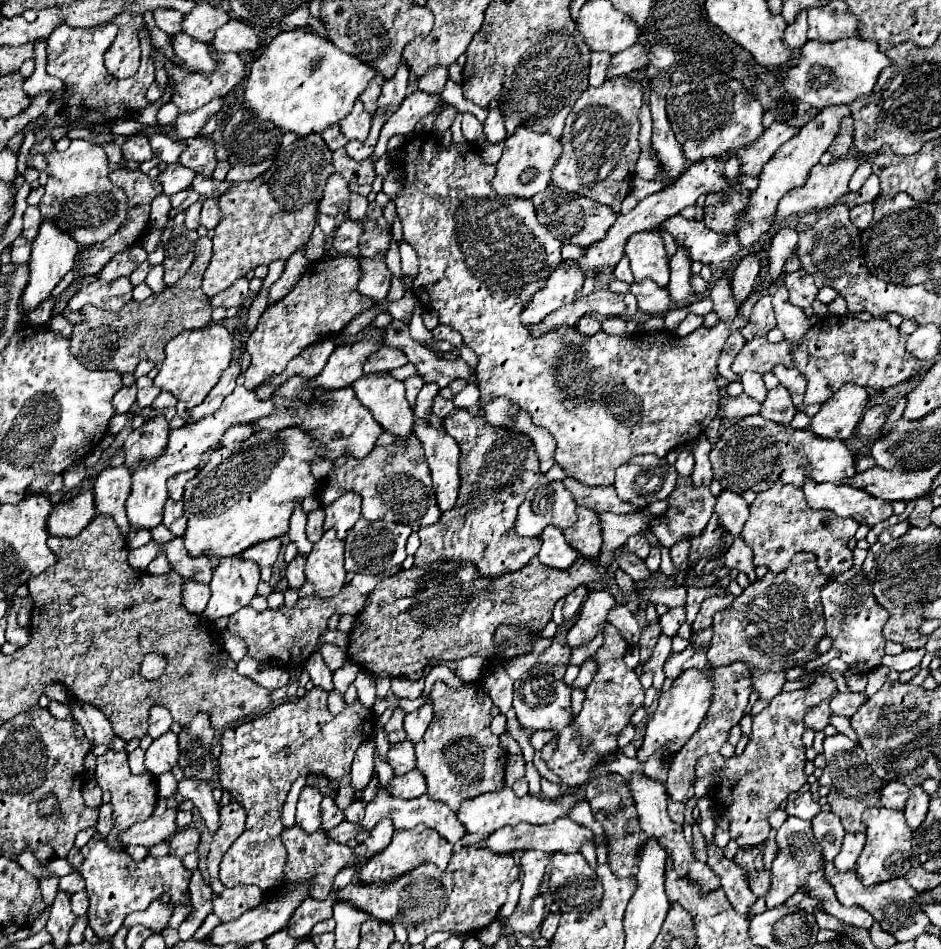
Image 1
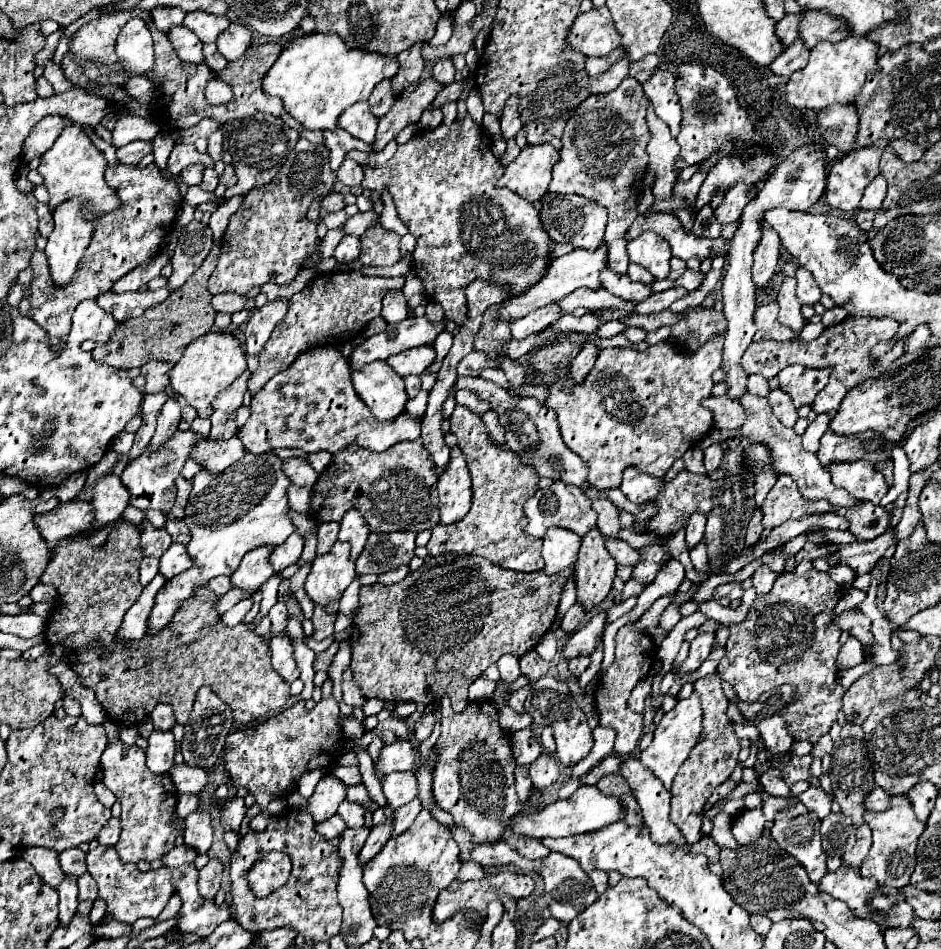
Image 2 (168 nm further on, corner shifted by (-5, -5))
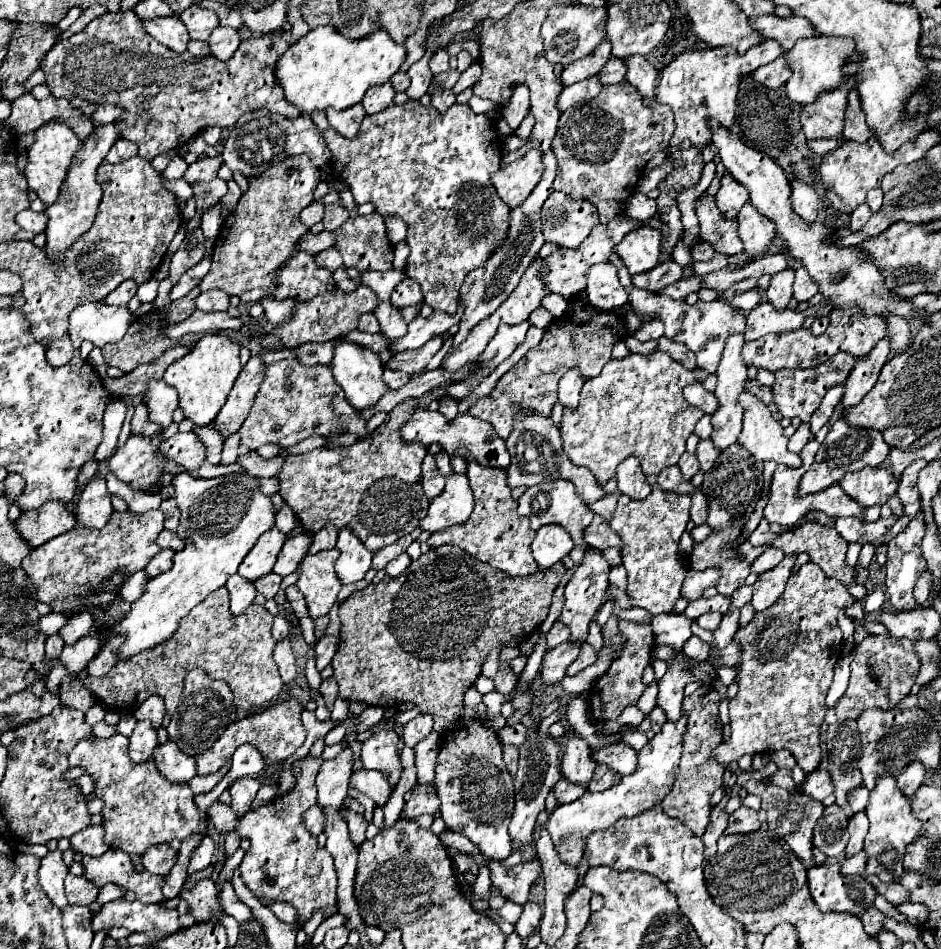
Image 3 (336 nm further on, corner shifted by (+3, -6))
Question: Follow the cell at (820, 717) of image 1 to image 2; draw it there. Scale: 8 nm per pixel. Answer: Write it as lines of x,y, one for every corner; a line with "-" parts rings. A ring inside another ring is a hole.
802,560
794,572
782,574
778,582
774,582
774,590
764,596
756,596
750,606
748,616
740,624
730,624
730,636
726,642
724,660
718,664
718,674
736,690
742,702
756,702
762,692
768,692
780,684
796,686
794,706
786,708
786,726
794,740
810,740
818,742
820,736
828,734
832,724
837,721
837,714
842,708
842,696
846,692
844,686
837,682
836,656
840,652
840,628
832,624
834,606
844,596
844,588
840,588
826,572
820,572
812,566
810,560

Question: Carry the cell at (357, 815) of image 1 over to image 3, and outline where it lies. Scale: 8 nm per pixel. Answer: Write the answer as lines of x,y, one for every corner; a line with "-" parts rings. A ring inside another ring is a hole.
326,807
324,811
324,833
328,837
326,849
334,857
338,871
338,909
342,915
350,917
346,927
350,931
362,931
362,917
358,913
358,905
354,899
354,875
356,875
356,859
358,847
350,841
346,819
342,819
340,809

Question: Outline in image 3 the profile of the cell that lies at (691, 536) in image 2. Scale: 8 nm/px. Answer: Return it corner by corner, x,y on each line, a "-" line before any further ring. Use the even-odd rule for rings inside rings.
696,489
694,495
692,495
690,519
692,519
696,525
702,525
702,523
706,523
706,515
708,515
708,511
706,511
706,495
702,495
702,491

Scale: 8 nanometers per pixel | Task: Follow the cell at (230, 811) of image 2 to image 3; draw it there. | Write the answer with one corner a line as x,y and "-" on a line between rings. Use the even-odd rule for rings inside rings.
304,757
294,761
294,787
284,793
282,797
272,799
270,803
246,813
240,821
234,817
234,811
228,805
222,805
220,801
212,803
206,809
206,815
212,819
214,827
220,833
228,833
238,829
240,835
250,839
250,847
246,851
246,857
240,865
240,875
246,883
246,887
262,899
274,899
274,901
286,901
290,903
300,917
300,925
312,917
314,911
332,911
336,907
336,885
338,877
334,871
334,861
330,853
322,847
318,847
316,837
308,833
308,829
302,823
304,811
308,811
312,805
316,805
316,775
322,765
322,757

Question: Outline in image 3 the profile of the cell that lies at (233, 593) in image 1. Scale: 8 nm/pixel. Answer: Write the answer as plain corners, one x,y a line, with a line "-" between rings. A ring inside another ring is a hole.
272,527
270,531
266,531
258,543
252,547
252,551
246,555
246,559
242,561
238,573
242,577
246,577
248,581
256,581
258,577
264,577
272,571
276,557
286,541
286,533
278,531
276,527

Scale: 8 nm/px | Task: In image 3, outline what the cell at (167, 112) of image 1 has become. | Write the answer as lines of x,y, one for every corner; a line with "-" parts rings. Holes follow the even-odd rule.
114,123
108,125
100,125
94,129
94,133
82,143
80,151
76,151
70,171
64,179
62,185
62,195
58,195
58,199
46,207
46,215
50,217
48,227
46,227
46,235
48,235
48,243
46,243
46,253
52,259
60,259
64,255
64,251
80,237
84,235
84,231
88,231
88,227
92,227
92,221
96,217
96,209
100,205
102,199
102,187
96,181
96,169
98,165
104,161
108,149
114,145
114,141
120,137
118,129

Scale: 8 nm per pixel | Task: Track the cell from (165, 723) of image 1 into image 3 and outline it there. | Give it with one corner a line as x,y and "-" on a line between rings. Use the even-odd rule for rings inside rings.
152,695
150,699
146,699
144,703
140,703
134,711
134,717
136,719
150,719
152,721
152,727
158,729
162,725
162,719
164,719
164,713
166,713
166,707
164,707
164,699
160,695

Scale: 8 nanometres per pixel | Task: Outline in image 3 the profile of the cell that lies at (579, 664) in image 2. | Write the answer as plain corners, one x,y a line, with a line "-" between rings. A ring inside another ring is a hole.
584,643
582,645
582,649
580,649
580,655
578,655
578,659
568,667
568,675
576,675
578,671
582,671
582,669
586,669
586,667
590,667
594,661
596,661
596,657
598,657
598,653
588,645
588,643

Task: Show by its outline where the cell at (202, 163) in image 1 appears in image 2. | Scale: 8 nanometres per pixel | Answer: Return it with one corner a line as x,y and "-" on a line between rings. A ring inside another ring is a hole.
206,168
200,188
202,188
202,190
208,190
208,192
214,192
216,186
218,186
218,174
216,174
216,170
214,170
214,168

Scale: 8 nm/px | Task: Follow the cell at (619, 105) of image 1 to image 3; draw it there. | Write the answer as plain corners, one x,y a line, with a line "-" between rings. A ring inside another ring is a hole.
622,81
616,85
606,85
602,91
586,101
566,109
558,121
558,133
552,141
552,151
558,159
558,175
554,179
554,189
564,191
572,199
586,199
598,207
600,223
612,221
618,213
626,209
626,201
636,189
636,183
646,167
646,163
658,153
664,151
674,133
674,113
670,107
660,105
654,99
654,107
646,107
642,103
642,95
630,87
630,83

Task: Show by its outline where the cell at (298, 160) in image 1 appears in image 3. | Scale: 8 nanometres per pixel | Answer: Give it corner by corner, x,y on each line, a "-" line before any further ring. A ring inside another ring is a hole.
292,155
262,175
248,179
248,191
238,201
214,243
212,269
202,279
200,291
222,289
242,301
260,301
274,287
278,269
298,251
298,239
308,231
300,221
300,211
314,201
320,171
308,155

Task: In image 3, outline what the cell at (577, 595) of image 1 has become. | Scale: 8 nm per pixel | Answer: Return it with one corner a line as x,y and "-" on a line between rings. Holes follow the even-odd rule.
556,621
554,625
552,625
552,629
548,631
548,635
546,635
546,649
554,649
554,647
558,647
562,641
566,641
570,637
570,631
564,627
564,623
560,623
560,621

